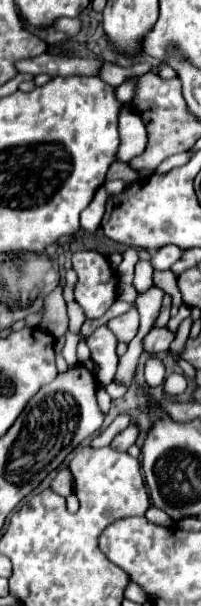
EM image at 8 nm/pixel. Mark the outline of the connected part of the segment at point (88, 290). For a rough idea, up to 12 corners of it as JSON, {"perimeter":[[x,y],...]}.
{"perimeter":[[78,251],[75,301],[100,318],[116,301],[118,275],[96,251]]}

